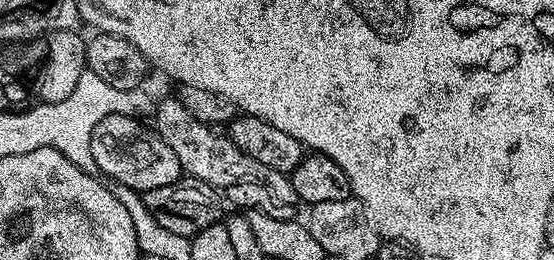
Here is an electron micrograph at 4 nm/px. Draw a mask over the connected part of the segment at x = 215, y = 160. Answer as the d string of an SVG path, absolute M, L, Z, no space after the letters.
M178 97L163 99L160 103L158 100L153 111L154 119L154 130L163 138L165 145L169 145L173 153L177 153L179 166L188 176L207 182L218 189L232 187L234 183L241 181L253 181L265 185L274 195L281 197L281 201L294 204L300 202L288 176L282 175L277 169L269 169L269 165L261 165L261 161L253 161L253 157L241 153L241 149L237 149L237 145L233 145L226 134L219 132L218 135L214 126L197 121Z

